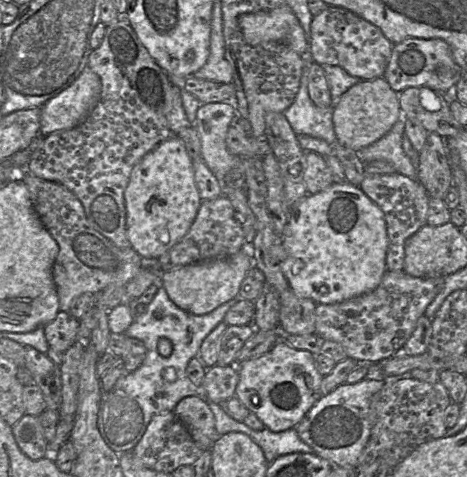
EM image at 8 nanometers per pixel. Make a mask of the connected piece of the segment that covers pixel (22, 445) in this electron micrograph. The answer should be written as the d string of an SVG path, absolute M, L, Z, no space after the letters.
M23 415L12 431L19 448L30 459L40 460L49 455L49 443L38 416Z

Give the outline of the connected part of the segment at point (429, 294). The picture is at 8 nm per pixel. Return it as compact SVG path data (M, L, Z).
M387 270L379 286L371 292L335 304L317 304L315 334L339 343L347 357L363 362L379 362L403 351L418 319L442 291L444 278L417 278L405 271Z

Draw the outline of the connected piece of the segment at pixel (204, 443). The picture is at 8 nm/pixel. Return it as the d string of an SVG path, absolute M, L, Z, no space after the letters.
M198 396L184 397L176 404L174 413L202 451L212 448L220 434L215 429L215 418L206 401Z

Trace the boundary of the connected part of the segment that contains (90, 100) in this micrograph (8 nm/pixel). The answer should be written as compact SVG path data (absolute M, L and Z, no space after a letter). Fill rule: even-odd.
M87 66L66 89L44 103L41 108L41 137L81 124L96 104L101 92L99 76Z

